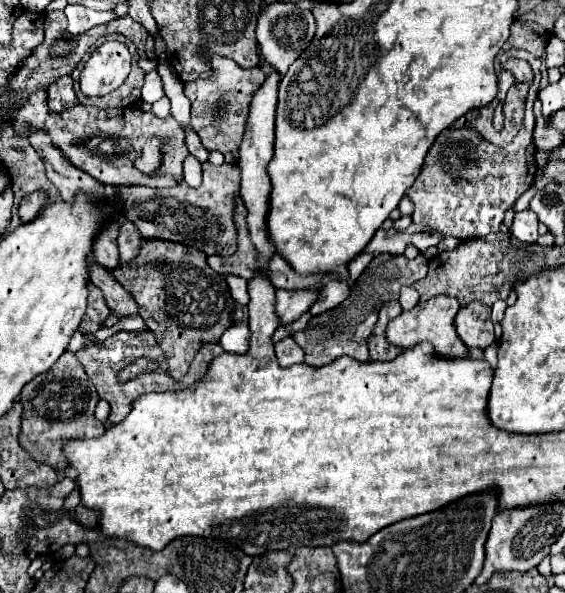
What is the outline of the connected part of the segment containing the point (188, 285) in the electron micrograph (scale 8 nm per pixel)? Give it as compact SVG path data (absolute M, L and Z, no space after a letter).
M146 239L132 263L120 265L110 273L138 303L138 315L156 335L168 361L168 375L174 381L180 381L188 373L202 341L218 343L220 335L232 325L234 299L228 291L226 279L212 271L206 263L206 255L196 247Z

